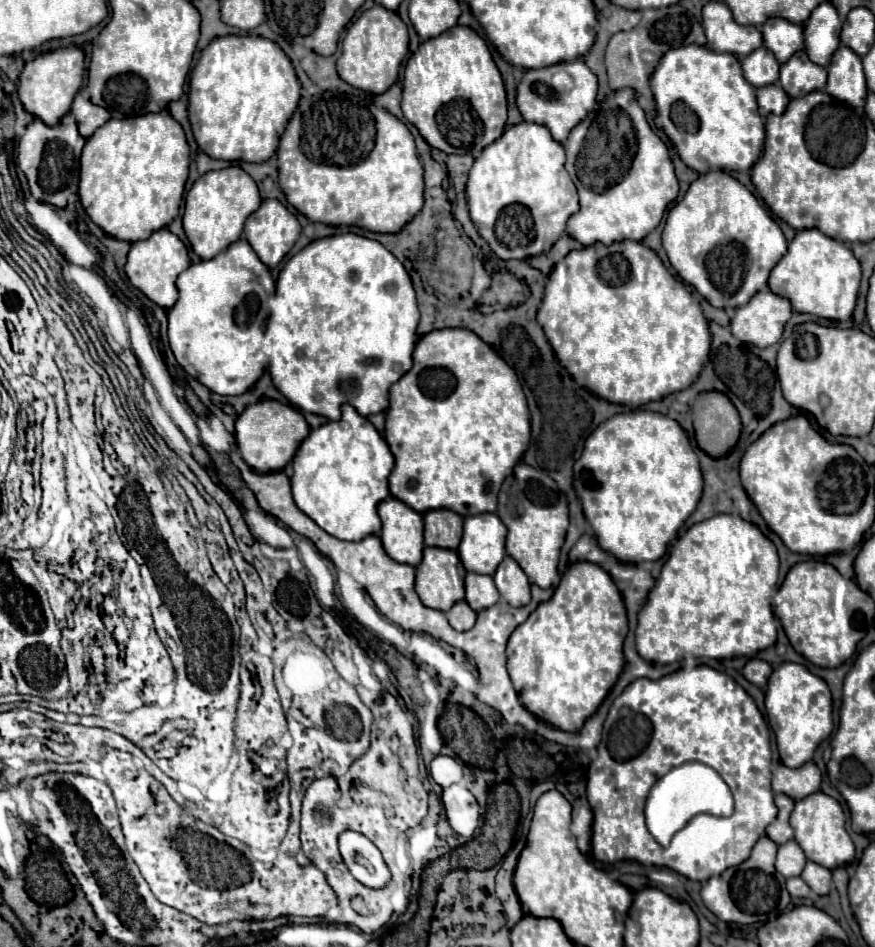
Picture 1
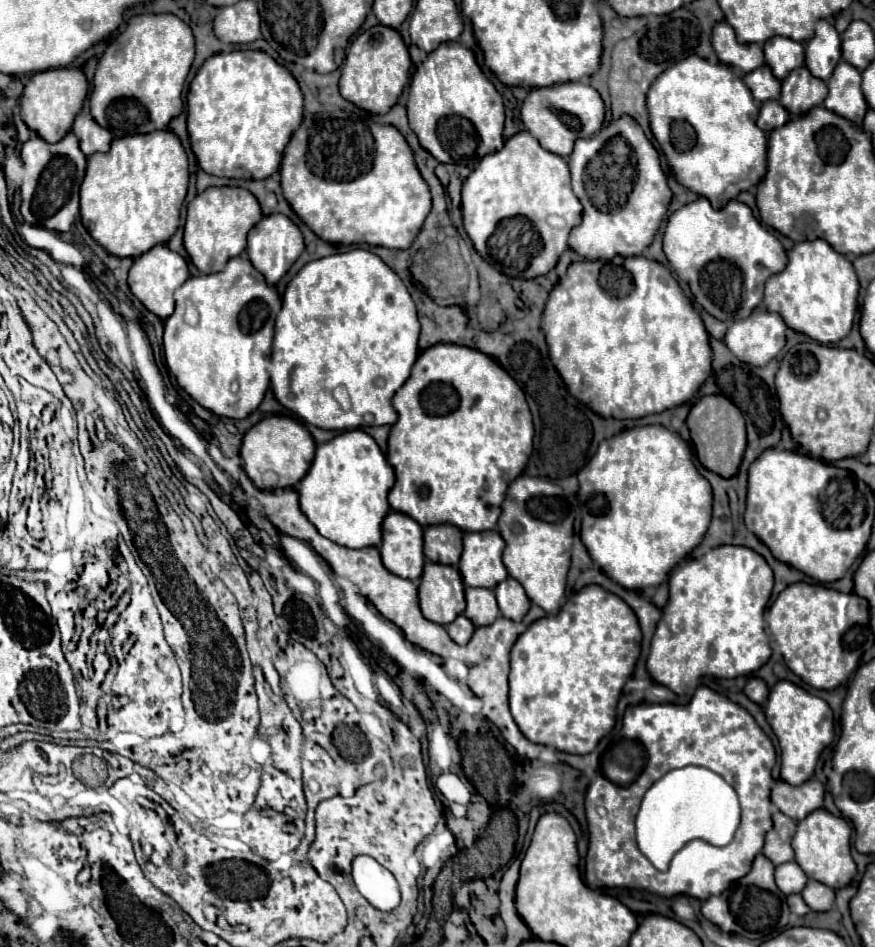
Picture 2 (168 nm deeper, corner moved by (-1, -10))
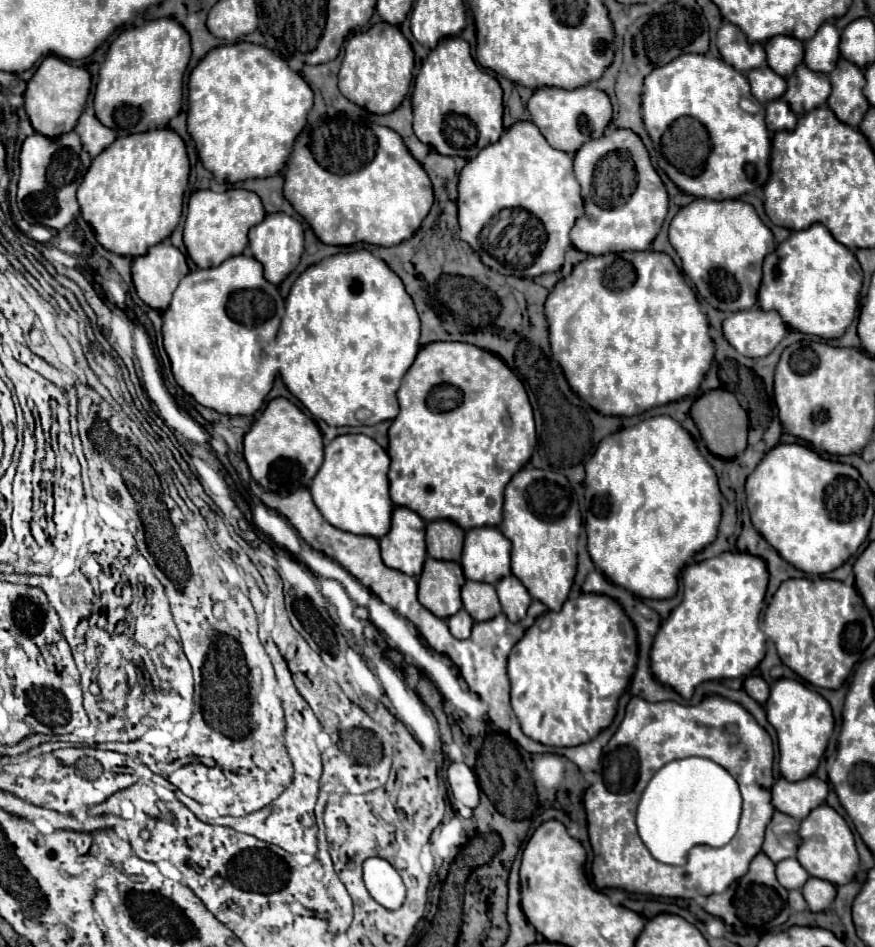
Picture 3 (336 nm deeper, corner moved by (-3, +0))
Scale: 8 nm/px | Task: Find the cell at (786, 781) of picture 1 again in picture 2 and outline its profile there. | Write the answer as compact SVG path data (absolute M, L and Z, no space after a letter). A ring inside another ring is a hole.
M815 778L803 782L801 786L791 786L783 780L777 780L777 784L771 790L771 802L785 816L791 816L795 822L803 820L813 810L823 808L823 796L825 788Z

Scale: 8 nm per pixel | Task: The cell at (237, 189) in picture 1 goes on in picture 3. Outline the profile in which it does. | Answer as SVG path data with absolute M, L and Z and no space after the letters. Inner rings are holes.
M229 188L225 192L197 190L191 194L183 230L187 252L199 268L219 266L225 258L231 258L233 254L241 254L245 250L247 232L253 224L261 222L261 218L265 218L265 208L261 204L261 198L251 190L243 188Z

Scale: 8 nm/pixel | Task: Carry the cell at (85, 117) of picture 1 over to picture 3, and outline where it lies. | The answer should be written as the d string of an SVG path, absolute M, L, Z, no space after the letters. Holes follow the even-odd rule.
M91 112L81 114L75 130L81 138L81 144L85 146L85 152L89 152L91 158L95 158L101 150L105 150L105 146L109 146L117 138L117 134L105 124L101 124Z

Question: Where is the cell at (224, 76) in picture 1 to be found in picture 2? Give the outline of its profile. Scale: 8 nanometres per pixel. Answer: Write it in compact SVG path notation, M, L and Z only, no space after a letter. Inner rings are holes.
M257 50L215 54L199 68L187 92L187 130L199 166L213 176L261 180L279 170L283 150L303 120L303 94L287 68Z

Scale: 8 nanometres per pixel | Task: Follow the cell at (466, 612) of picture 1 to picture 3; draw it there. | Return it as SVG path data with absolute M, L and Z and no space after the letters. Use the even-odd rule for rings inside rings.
M459 610L451 618L447 618L447 626L455 638L469 638L473 628L473 618L465 610Z

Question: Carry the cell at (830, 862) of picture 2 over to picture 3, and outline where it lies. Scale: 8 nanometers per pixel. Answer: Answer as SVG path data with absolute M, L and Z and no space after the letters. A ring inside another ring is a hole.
M821 804L815 810L809 812L805 820L801 820L799 828L799 850L797 850L797 860L801 860L801 866L815 878L823 878L833 882L835 886L847 884L855 878L855 872L859 870L859 854L855 848L855 838L845 822L843 816L839 816L831 806Z

